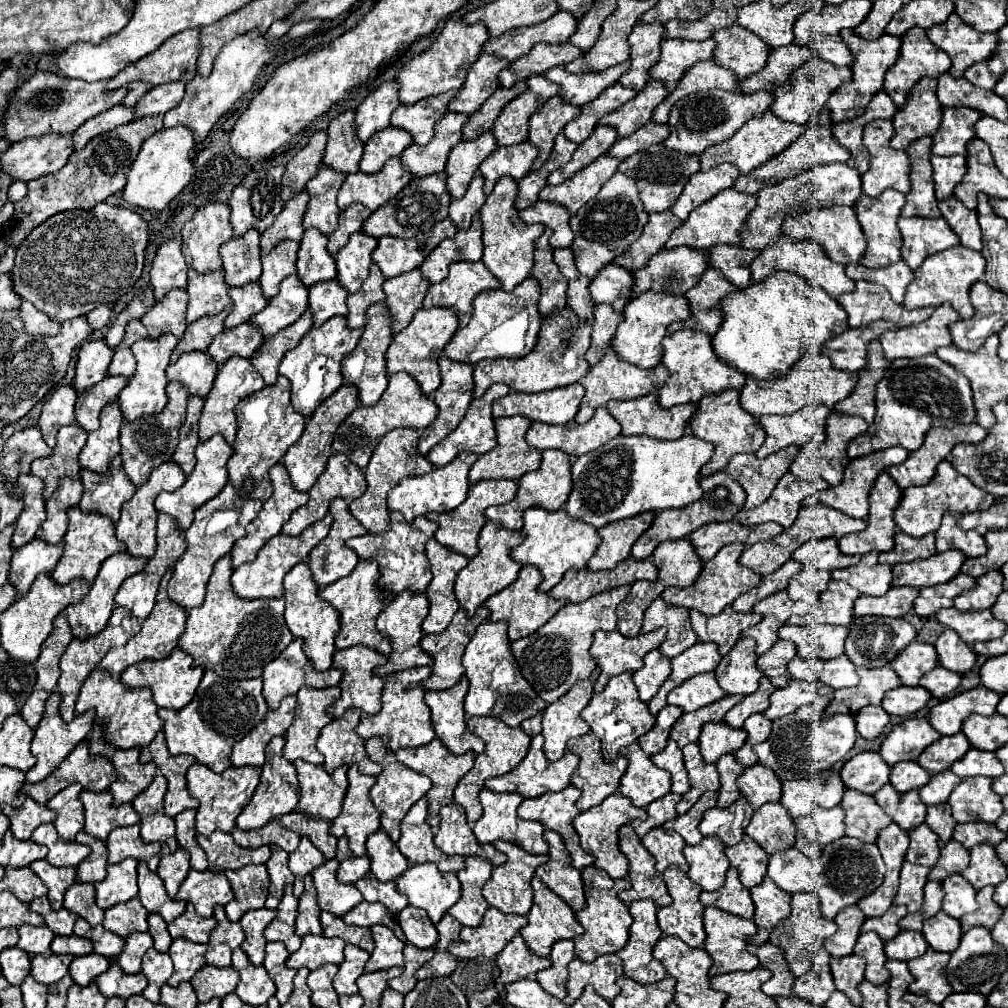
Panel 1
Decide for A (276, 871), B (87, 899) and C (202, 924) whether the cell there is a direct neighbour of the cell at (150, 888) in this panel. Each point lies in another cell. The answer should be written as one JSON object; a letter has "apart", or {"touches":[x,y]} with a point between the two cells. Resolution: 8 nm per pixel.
{"A":"apart","B":"apart","C":{"touches":[179,915]}}

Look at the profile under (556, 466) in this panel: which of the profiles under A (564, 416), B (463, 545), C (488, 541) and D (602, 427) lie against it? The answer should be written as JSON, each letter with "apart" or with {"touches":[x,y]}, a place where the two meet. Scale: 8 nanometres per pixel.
{"A":"apart","B":{"touches":[502,503]},"C":{"touches":[503,526]},"D":{"touches":[559,449]}}

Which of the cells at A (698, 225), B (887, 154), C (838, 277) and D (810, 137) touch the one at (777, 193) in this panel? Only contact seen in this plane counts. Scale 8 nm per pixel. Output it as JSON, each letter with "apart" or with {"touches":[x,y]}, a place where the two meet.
{"A":{"touches":[746,220]},"B":{"touches":[861,184]},"C":{"touches":[773,243]},"D":{"touches":[800,173]}}

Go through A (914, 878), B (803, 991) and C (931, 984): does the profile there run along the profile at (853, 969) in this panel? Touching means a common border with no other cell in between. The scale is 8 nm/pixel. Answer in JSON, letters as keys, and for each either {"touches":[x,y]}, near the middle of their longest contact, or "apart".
{"A":"apart","B":{"touches":[832,974]},"C":"apart"}

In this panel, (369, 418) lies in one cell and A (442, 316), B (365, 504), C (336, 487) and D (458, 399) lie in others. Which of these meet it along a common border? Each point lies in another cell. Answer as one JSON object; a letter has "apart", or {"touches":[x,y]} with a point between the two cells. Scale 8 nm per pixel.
{"A":{"touches":[414,379]},"B":{"touches":[384,436]},"C":{"touches":[349,458]},"D":{"touches":[436,414]}}

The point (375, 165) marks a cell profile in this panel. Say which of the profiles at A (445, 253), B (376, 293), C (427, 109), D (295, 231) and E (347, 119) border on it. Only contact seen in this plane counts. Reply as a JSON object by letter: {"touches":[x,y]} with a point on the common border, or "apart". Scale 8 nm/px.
{"A":"apart","B":"apart","C":{"touches":[405,130]},"D":"apart","E":{"touches":[361,156]}}

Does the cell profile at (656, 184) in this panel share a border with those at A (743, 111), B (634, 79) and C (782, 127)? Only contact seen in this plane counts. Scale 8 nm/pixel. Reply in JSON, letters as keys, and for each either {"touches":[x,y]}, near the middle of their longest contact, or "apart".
{"A":{"touches":[678,151]},"B":"apart","C":{"touches":[699,162]}}

